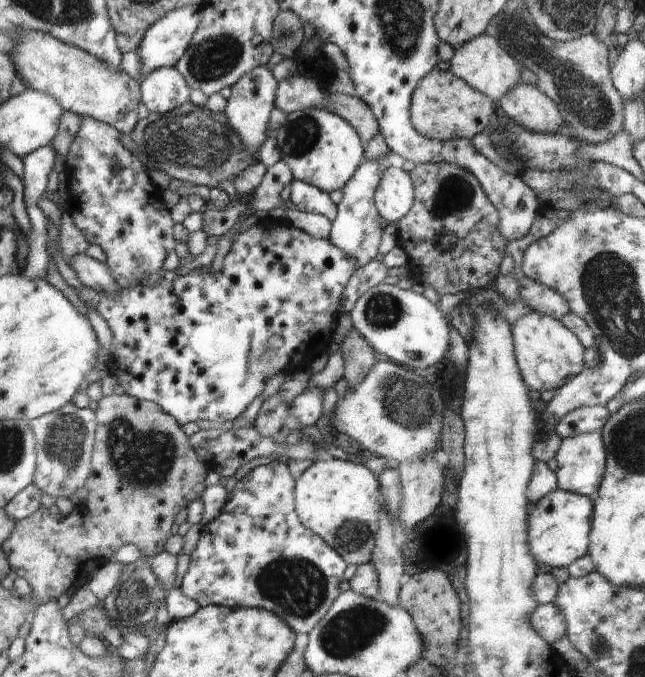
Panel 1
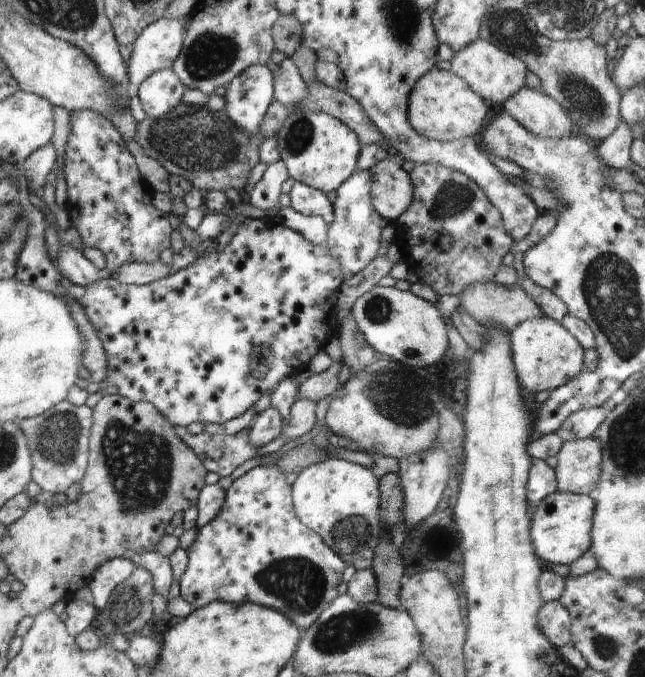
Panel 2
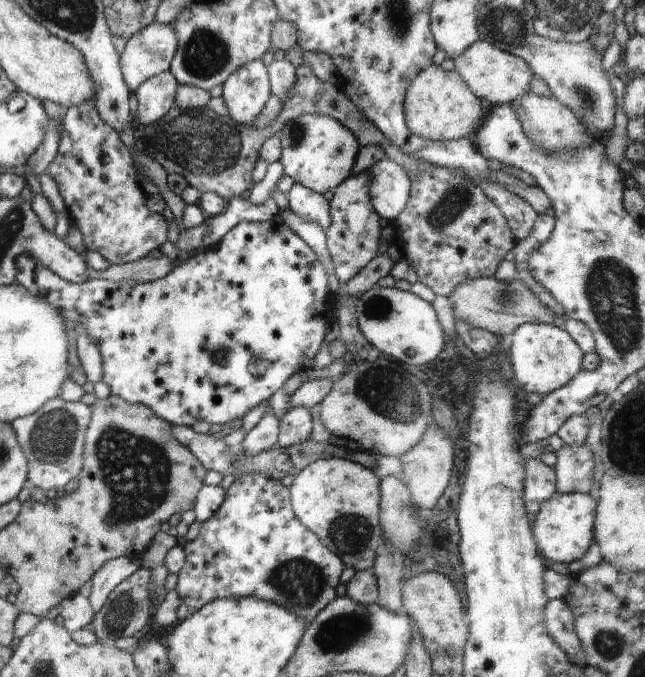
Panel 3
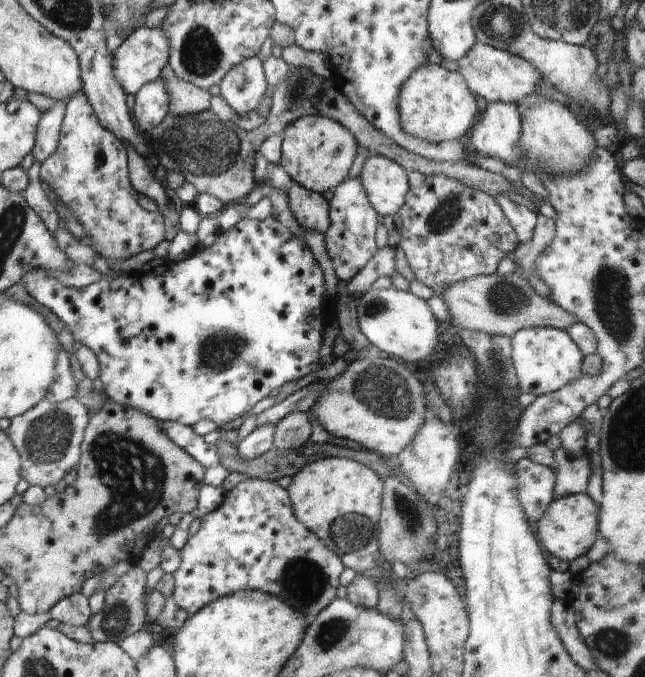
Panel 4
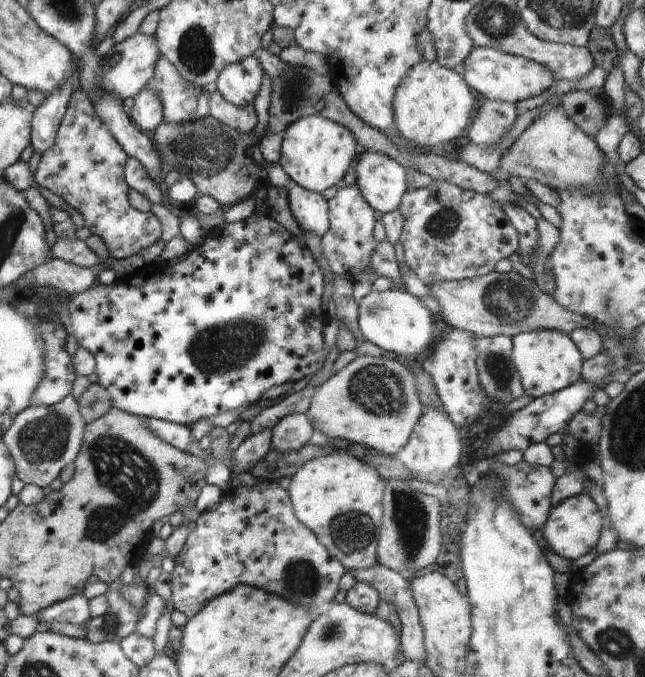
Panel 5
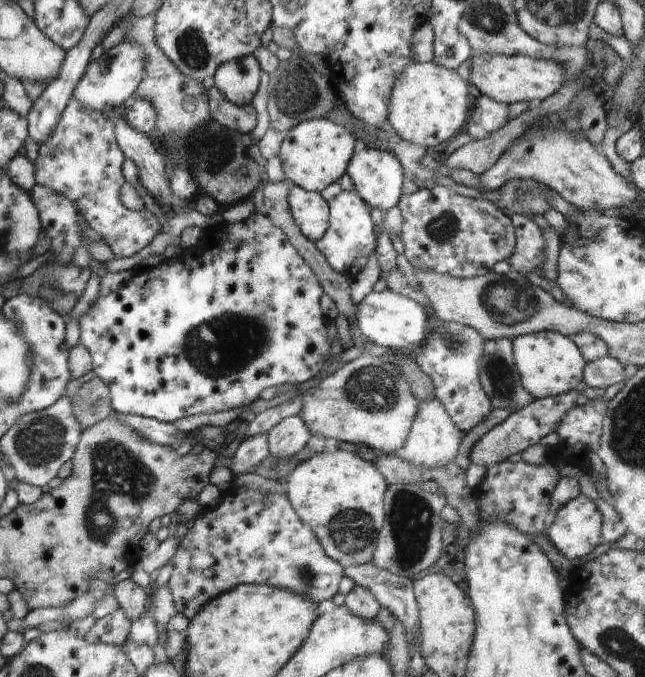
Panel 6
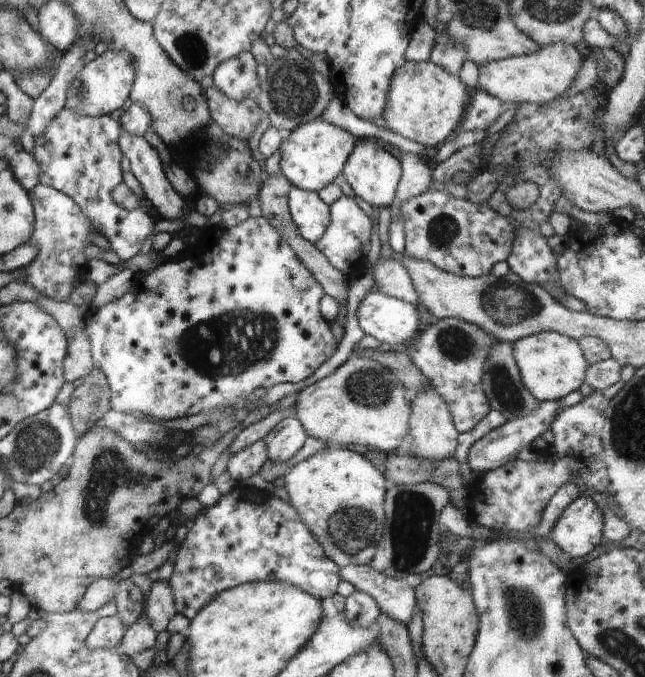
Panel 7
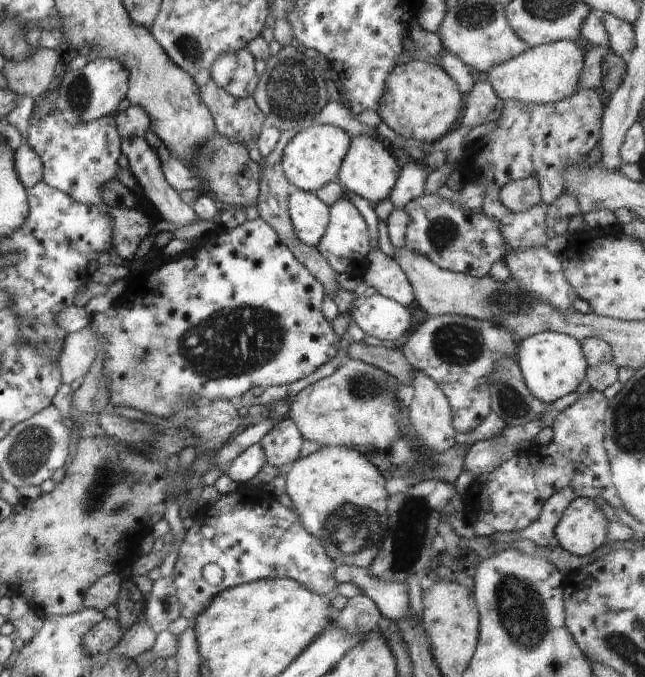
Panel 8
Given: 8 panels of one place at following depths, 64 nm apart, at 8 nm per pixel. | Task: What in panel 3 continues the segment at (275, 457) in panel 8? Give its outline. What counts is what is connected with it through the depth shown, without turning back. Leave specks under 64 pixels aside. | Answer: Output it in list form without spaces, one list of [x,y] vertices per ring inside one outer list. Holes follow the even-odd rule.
[[[294,407],[279,421],[280,430],[277,442],[281,447],[297,445],[310,438],[312,420],[307,408]]]

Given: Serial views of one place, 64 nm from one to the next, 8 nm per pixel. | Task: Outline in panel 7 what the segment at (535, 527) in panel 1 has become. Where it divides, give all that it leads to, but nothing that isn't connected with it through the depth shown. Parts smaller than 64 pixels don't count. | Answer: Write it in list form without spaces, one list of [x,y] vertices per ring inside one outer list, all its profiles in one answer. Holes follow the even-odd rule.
[[[580,495],[559,516],[552,540],[572,557],[586,556],[603,542],[603,512],[591,497]]]

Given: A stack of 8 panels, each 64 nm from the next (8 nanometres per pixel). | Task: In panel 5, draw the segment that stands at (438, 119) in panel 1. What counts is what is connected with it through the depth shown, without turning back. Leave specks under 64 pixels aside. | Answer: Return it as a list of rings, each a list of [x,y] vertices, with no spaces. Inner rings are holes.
[[[420,61],[411,66],[402,77],[393,96],[393,122],[397,132],[408,143],[422,148],[440,148],[447,142],[456,140],[458,136],[466,135],[466,130],[472,122],[477,110],[479,98],[470,90],[465,78],[460,76],[454,69],[440,66],[436,61]]]

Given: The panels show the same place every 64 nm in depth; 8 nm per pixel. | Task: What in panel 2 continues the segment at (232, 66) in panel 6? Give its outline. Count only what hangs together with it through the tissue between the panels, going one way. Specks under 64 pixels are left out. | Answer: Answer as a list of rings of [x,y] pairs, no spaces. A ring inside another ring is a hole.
[[[253,64],[226,86],[225,112],[247,133],[255,133],[273,98],[273,72],[266,64]]]

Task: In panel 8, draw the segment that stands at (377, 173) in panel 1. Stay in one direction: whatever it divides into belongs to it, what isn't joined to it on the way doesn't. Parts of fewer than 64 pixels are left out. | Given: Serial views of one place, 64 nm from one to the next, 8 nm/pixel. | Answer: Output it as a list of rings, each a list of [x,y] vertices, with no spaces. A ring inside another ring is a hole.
[[[342,198],[329,206],[329,223],[316,247],[338,275],[344,272],[352,276],[352,272],[358,272],[362,266],[366,267],[367,254],[372,249],[368,235],[368,225],[364,217],[350,200]]]

